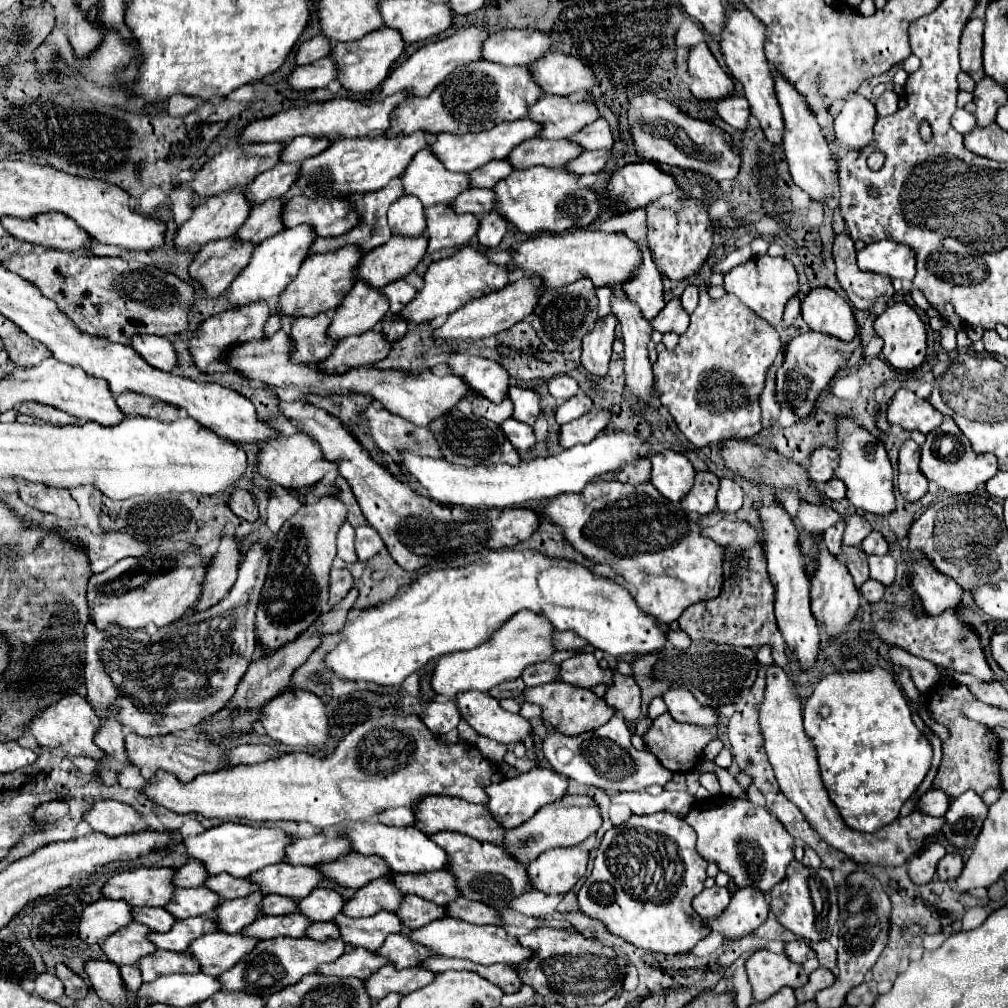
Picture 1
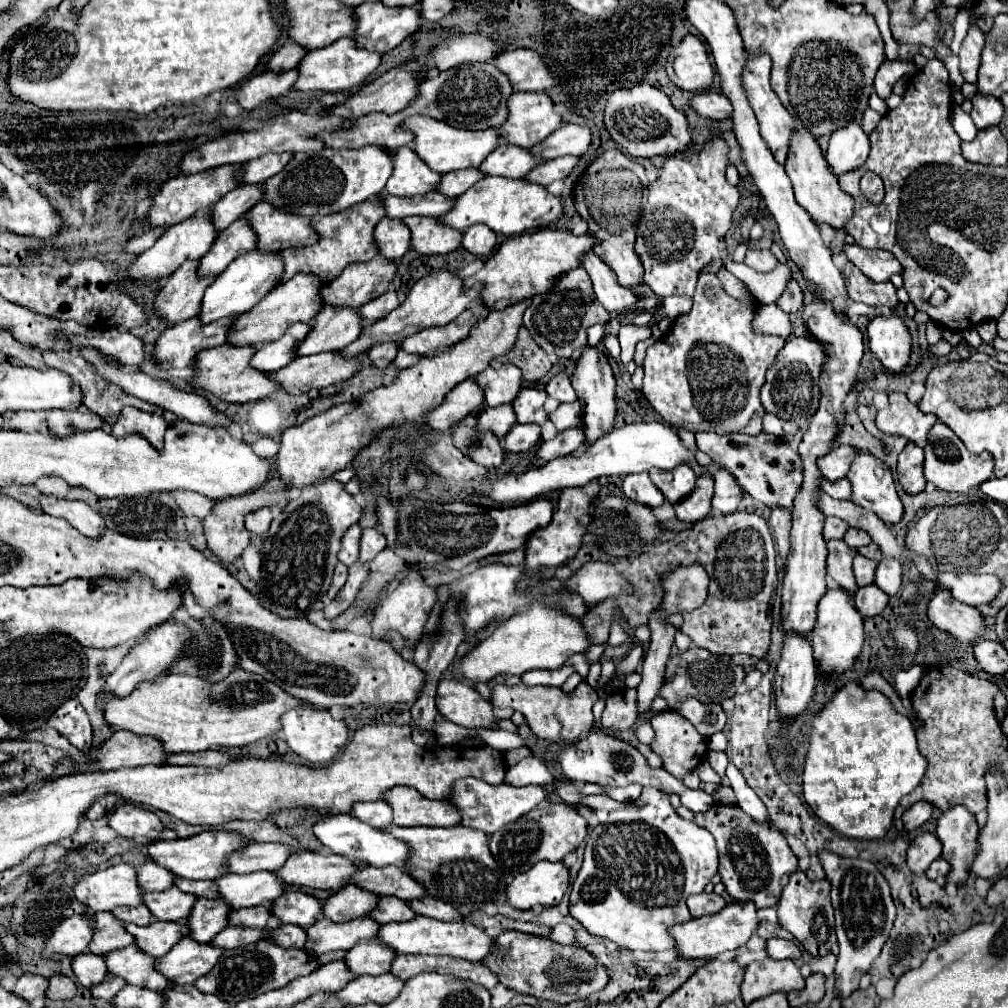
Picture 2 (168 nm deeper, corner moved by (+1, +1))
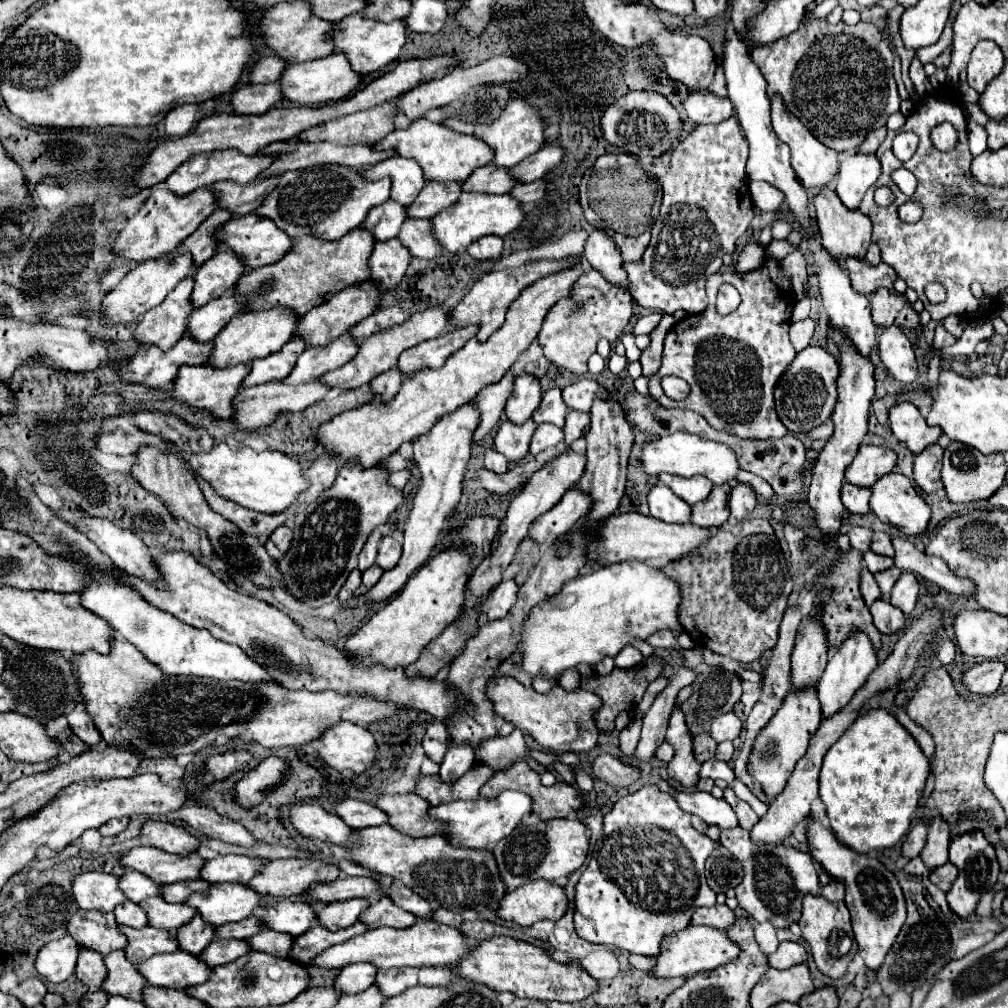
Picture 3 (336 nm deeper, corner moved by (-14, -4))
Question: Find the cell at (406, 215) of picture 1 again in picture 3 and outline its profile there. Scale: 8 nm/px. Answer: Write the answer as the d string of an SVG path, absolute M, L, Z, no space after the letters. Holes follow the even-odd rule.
M400 238L376 242L374 252L370 256L370 268L372 268L370 278L380 282L382 290L388 290L402 280L406 268L410 266L410 258L412 254L400 242Z

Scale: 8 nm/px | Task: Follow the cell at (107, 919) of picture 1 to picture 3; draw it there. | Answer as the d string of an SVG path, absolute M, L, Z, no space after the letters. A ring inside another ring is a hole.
M66 934L60 940L48 942L38 952L36 970L48 982L64 982L74 974L80 950L82 944L78 944L70 934Z

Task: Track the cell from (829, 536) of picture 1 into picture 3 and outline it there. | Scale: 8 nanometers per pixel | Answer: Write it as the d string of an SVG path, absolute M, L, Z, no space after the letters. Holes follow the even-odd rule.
M862 568L862 572L860 572L860 592L862 592L866 606L870 606L874 600L880 598L880 588L868 568Z

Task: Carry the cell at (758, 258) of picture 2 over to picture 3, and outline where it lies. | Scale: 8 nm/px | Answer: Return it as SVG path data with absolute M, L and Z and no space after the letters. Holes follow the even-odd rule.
M772 240L770 242L770 246L764 250L764 254L766 254L766 258L768 260L784 260L790 252L794 252L796 248L794 246L790 246L786 240Z

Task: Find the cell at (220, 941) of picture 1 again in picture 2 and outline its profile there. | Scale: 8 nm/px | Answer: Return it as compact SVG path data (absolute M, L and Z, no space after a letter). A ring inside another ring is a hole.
M185 937L169 955L157 959L157 969L177 985L193 985L201 975L207 975L213 969L221 953L223 949L219 947Z

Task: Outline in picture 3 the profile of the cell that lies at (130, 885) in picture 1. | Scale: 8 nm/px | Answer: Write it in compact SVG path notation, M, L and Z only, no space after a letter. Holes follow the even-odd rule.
M84 872L76 876L74 898L84 910L112 912L118 904L124 904L128 900L118 884L120 878L114 874Z

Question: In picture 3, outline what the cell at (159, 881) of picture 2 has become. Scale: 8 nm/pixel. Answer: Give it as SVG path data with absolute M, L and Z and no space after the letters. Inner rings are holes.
M126 870L126 874L120 876L120 888L124 888L124 894L132 902L142 902L150 896L162 894L162 884L154 882L150 876L136 870Z

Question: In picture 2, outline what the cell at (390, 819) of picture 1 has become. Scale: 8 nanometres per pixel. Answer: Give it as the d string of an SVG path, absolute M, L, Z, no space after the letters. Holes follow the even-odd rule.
M367 801L367 803L355 803L351 815L355 819L361 819L363 823L369 823L371 827L383 827L393 821L393 811L385 801Z

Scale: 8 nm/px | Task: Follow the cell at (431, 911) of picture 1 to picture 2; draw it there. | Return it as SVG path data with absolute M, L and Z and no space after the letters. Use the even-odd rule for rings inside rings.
M381 897L377 901L377 907L369 911L371 919L377 919L377 923L391 923L391 921L411 921L415 913L407 905L407 901L401 901L397 897Z

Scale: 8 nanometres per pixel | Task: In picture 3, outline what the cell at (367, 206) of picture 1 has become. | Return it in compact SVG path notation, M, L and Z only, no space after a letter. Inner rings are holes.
M356 228L336 240L320 240L316 236L302 236L294 240L292 250L276 264L252 270L238 280L236 292L248 296L246 310L268 310L272 306L294 308L304 316L308 310L328 300L332 294L370 278L370 254L376 238L366 228Z

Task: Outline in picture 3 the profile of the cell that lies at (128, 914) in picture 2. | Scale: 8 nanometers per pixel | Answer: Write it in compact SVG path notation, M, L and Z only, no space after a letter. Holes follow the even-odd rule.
M136 902L120 904L120 908L116 908L114 914L116 914L116 922L120 922L124 926L132 926L132 928L148 926L148 916L142 910L142 906L138 906Z

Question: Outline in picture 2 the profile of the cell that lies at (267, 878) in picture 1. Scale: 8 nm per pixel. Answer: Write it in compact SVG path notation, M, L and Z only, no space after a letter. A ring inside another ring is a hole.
M259 871L249 875L221 875L221 879L215 879L219 899L229 903L231 909L241 907L257 907L265 905L269 907L273 899L277 899L283 893L283 881L277 879L271 871Z

